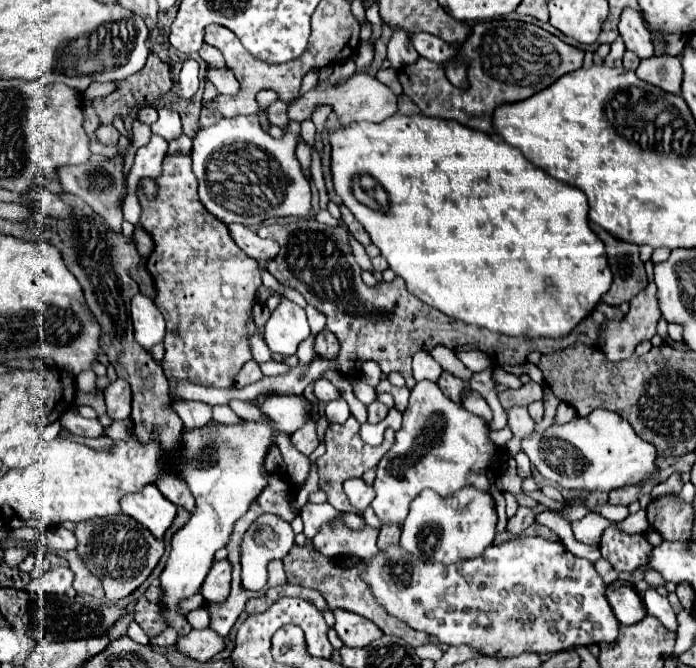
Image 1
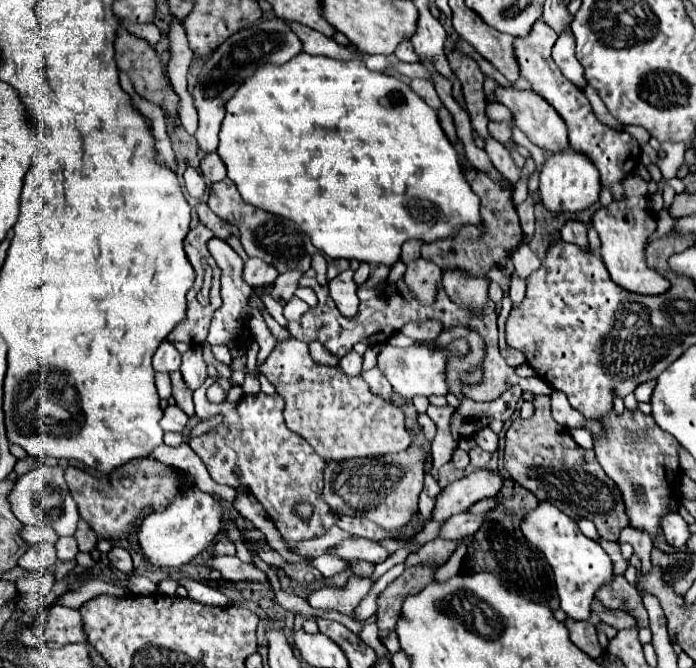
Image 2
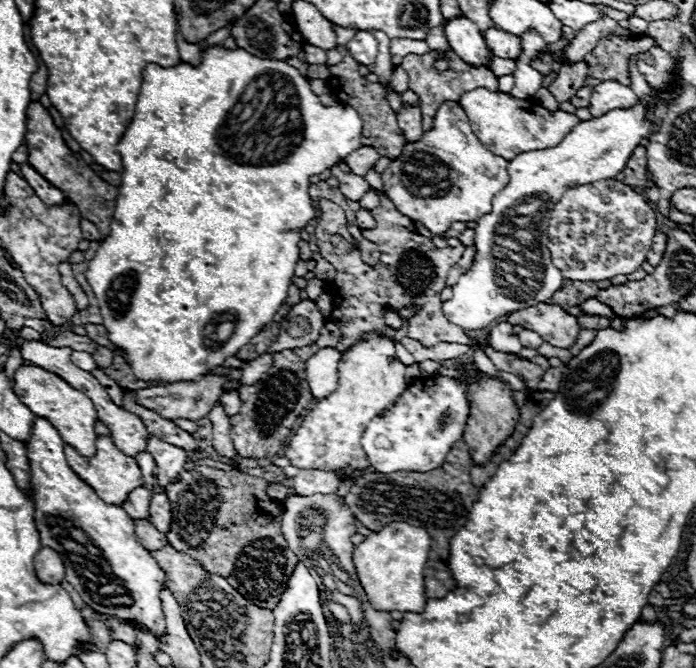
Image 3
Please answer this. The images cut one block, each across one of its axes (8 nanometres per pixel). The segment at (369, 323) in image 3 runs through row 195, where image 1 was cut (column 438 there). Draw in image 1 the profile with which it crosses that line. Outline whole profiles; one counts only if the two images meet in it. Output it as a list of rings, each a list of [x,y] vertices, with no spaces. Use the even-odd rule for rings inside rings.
[[[442,372],[442,376],[438,378],[436,384],[438,384],[440,390],[442,390],[448,398],[452,398],[454,402],[460,402],[460,392],[462,392],[462,388],[468,388],[468,382],[452,376],[450,372]]]

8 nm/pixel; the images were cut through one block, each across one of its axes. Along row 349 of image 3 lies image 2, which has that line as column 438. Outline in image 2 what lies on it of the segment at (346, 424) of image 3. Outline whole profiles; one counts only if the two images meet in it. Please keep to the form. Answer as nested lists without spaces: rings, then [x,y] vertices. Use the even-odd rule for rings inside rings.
[[[456,340],[452,342],[448,348],[440,350],[440,348],[428,348],[428,346],[420,346],[420,344],[412,344],[410,348],[396,348],[390,344],[384,344],[382,350],[378,352],[378,370],[382,370],[382,374],[386,376],[386,380],[392,384],[394,392],[398,392],[404,398],[414,398],[414,396],[432,396],[432,394],[448,394],[448,386],[446,386],[446,350],[450,352],[460,352],[466,354],[468,352],[468,342]]]

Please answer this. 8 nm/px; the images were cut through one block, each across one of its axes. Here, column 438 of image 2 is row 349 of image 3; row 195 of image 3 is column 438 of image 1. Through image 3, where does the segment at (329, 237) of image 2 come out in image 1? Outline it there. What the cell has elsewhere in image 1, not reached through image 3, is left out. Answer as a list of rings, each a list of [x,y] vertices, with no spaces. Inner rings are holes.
[[[394,114],[386,118],[380,124],[374,122],[354,122],[346,128],[338,128],[330,134],[332,144],[332,176],[334,176],[334,188],[342,202],[350,208],[350,212],[356,216],[356,220],[366,228],[372,242],[380,248],[382,256],[390,264],[390,268],[396,272],[396,276],[404,278],[406,288],[410,294],[420,298],[422,302],[442,310],[444,314],[462,320],[466,324],[482,326],[492,332],[508,334],[508,336],[526,336],[526,338],[562,338],[568,336],[578,322],[582,322],[602,300],[602,296],[610,290],[614,276],[606,260],[606,248],[602,240],[592,232],[588,222],[588,200],[582,190],[564,184],[560,180],[550,178],[546,172],[532,166],[518,148],[508,146],[506,142],[496,142],[494,136],[466,128],[454,120],[442,120],[442,118],[428,118],[422,114],[414,116],[402,116]],[[362,176],[370,176],[376,186],[372,190],[362,188],[360,180]],[[378,192],[384,192],[386,200],[378,200]]]

